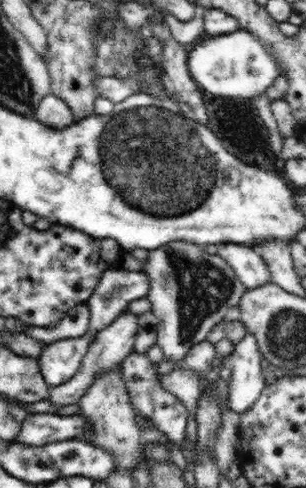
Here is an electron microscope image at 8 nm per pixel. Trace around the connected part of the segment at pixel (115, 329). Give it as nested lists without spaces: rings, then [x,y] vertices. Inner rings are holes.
[[[123,311],[109,326],[102,328],[95,336],[95,341],[88,346],[87,354],[83,356],[79,370],[75,376],[49,390],[49,400],[56,405],[67,406],[76,403],[83,396],[86,388],[93,382],[95,377],[101,373],[110,371],[115,365],[123,362],[123,359],[134,351],[135,336],[139,326],[138,316],[131,311]]]

